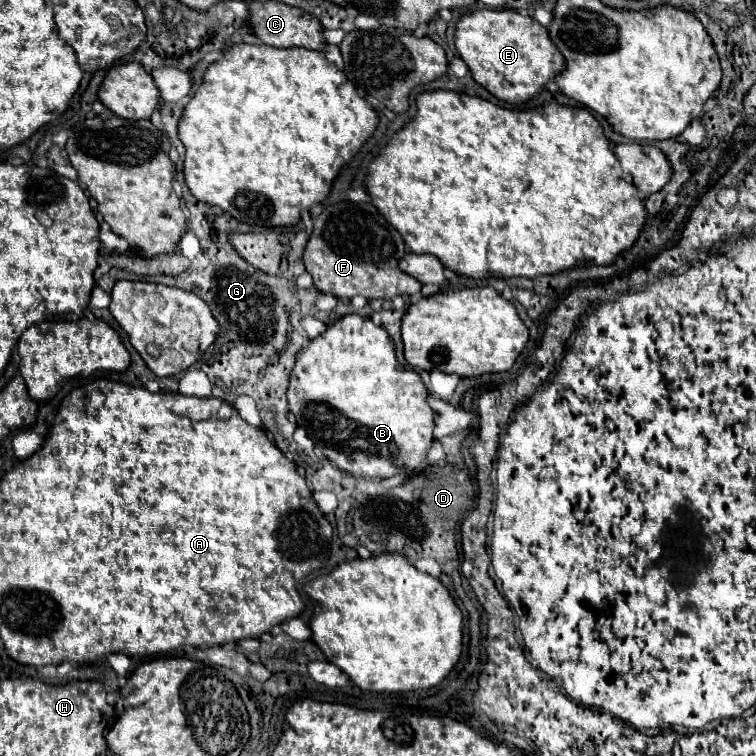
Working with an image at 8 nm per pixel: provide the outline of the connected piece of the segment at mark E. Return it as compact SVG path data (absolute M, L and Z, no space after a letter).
M476 9L460 17L454 31L454 47L462 61L468 65L474 81L488 89L494 97L506 103L524 103L542 91L546 81L552 81L564 71L564 57L548 37L548 29L528 15L520 15L514 9Z

